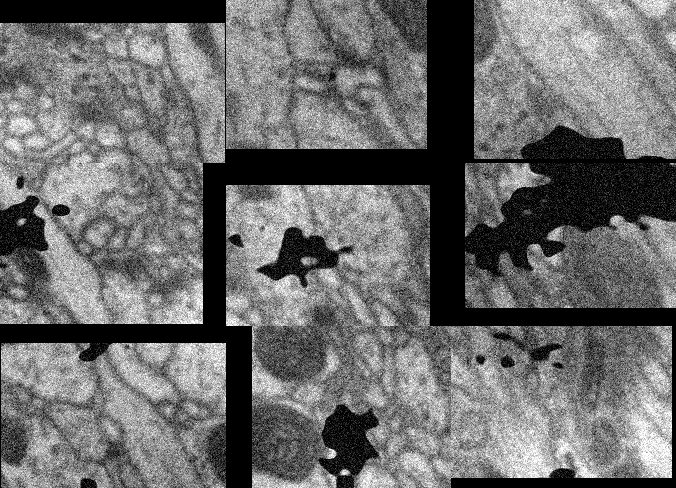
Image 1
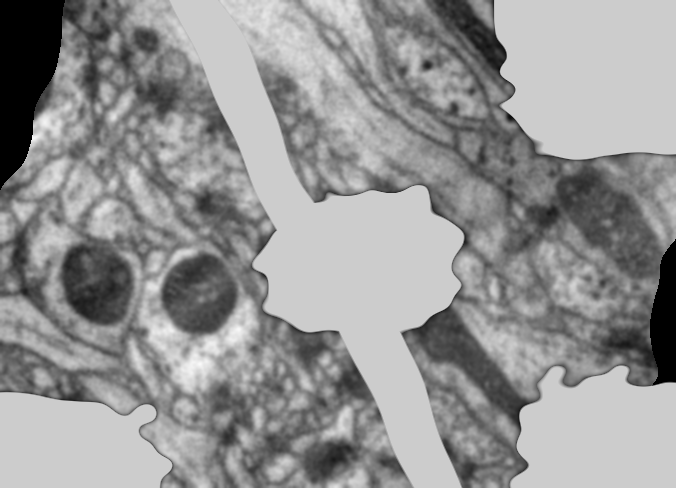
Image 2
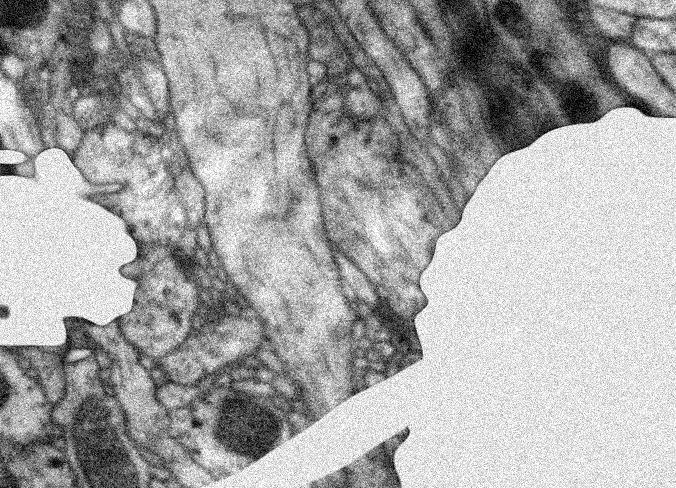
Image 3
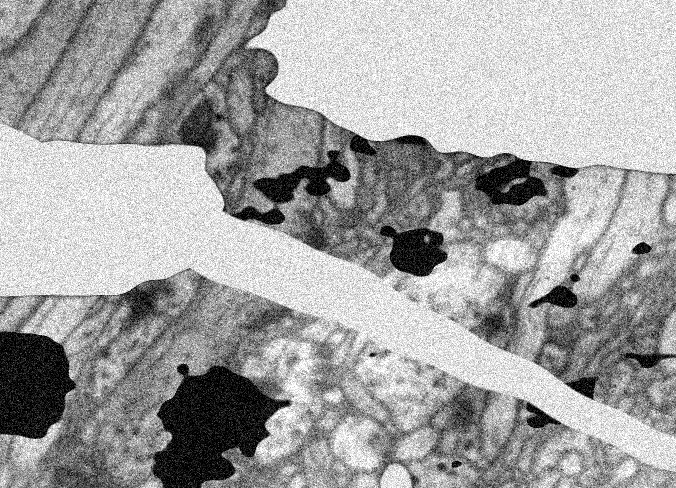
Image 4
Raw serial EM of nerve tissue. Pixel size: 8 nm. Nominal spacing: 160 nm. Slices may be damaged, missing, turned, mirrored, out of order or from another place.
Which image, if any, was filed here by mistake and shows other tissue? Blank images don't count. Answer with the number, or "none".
none

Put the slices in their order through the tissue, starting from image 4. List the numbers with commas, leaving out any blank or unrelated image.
4, 2, 1, 3

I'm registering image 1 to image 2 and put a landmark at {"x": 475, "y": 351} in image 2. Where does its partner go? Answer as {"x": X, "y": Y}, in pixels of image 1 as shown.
{"x": 238, "y": 81}

